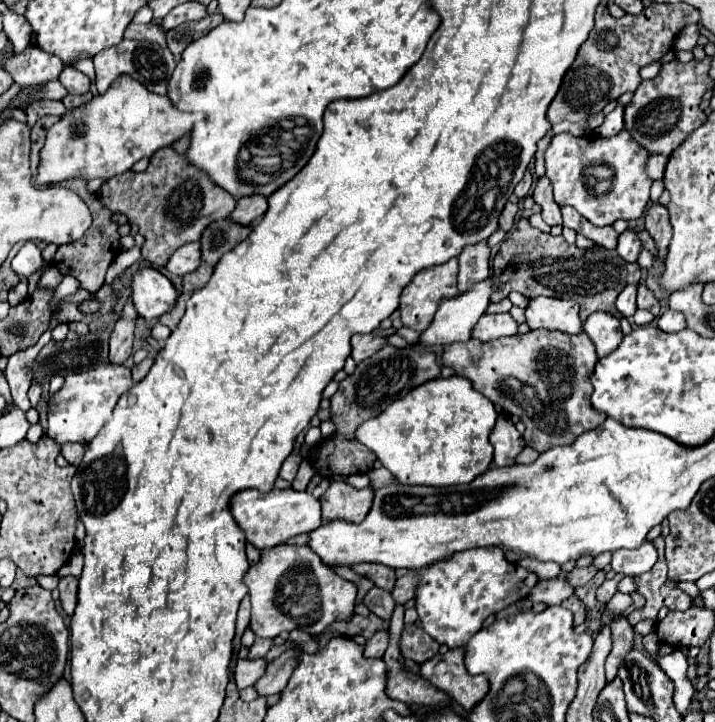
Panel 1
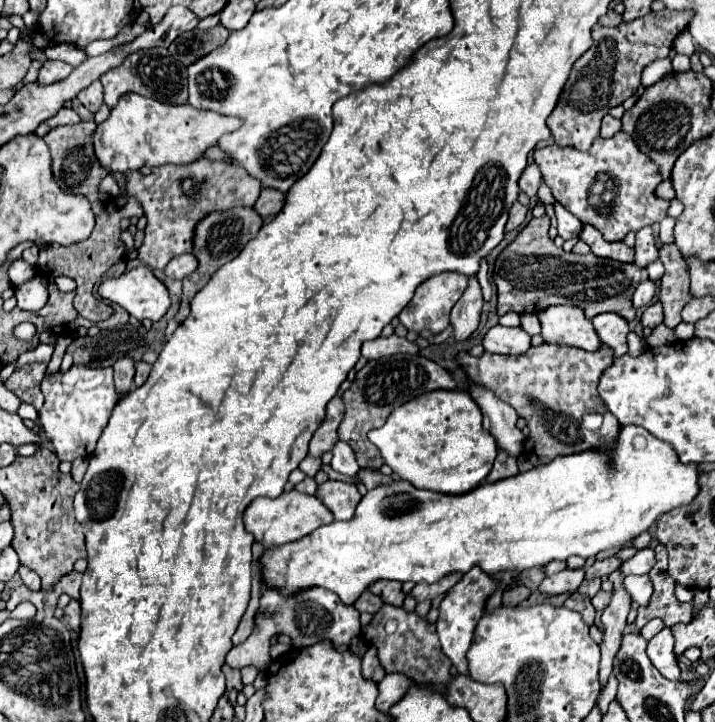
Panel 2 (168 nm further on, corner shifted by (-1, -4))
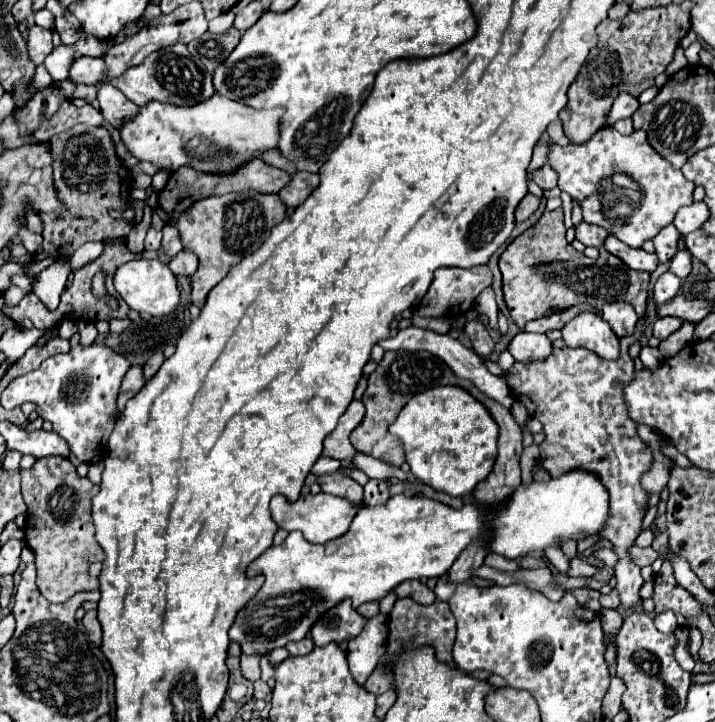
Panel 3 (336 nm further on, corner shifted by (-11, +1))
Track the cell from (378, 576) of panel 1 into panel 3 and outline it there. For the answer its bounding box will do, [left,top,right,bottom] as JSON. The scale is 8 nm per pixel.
[396,580,436,604]

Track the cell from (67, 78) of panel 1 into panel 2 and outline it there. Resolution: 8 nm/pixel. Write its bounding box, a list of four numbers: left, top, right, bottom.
[78,81,104,113]

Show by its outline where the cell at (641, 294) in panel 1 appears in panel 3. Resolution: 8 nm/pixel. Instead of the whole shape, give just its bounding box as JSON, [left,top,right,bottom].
[654,316,682,340]

